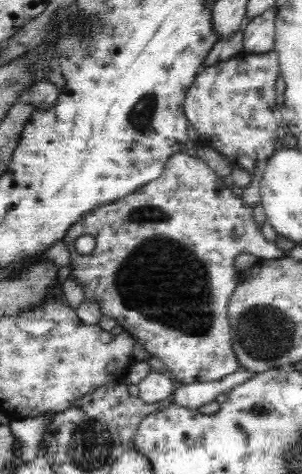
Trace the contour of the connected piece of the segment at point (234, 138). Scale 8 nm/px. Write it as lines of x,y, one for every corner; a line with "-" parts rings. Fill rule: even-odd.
275,50
265,54
248,54
242,51
234,57
209,66
195,75
187,89
183,110
192,126
208,145
229,163
253,173
256,161
269,159
274,145
282,135
272,116
276,104
274,83
279,74

